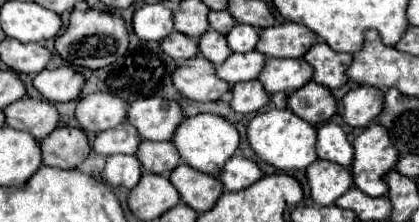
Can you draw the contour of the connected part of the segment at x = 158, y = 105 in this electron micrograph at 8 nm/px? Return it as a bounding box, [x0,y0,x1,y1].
[127,98,183,140]

